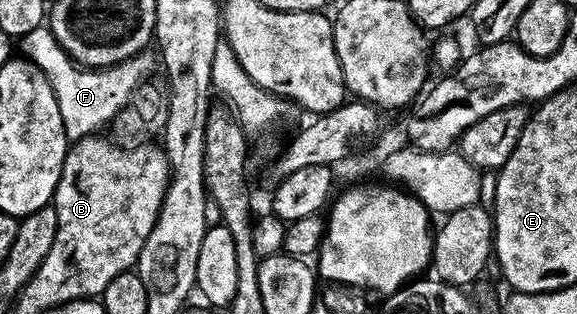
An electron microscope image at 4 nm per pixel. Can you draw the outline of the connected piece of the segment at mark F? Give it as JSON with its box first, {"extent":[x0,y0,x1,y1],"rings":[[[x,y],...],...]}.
{"extent":[18,24,154,143],"rings":[[[47,24],[39,25],[34,31],[30,31],[30,35],[19,38],[18,49],[20,49],[25,58],[31,61],[33,65],[37,65],[42,71],[42,75],[46,75],[46,79],[50,83],[50,87],[54,91],[54,99],[58,99],[58,111],[62,111],[62,127],[66,131],[69,142],[75,143],[81,141],[83,137],[90,137],[101,132],[103,127],[111,126],[112,120],[116,118],[116,113],[122,111],[127,103],[135,95],[135,91],[141,85],[149,80],[148,77],[152,73],[152,61],[154,65],[154,57],[151,52],[145,51],[137,53],[136,56],[126,59],[117,65],[109,65],[106,69],[89,69],[81,67],[73,62],[72,56],[67,53],[58,43],[58,39],[54,39],[52,30]]]}

